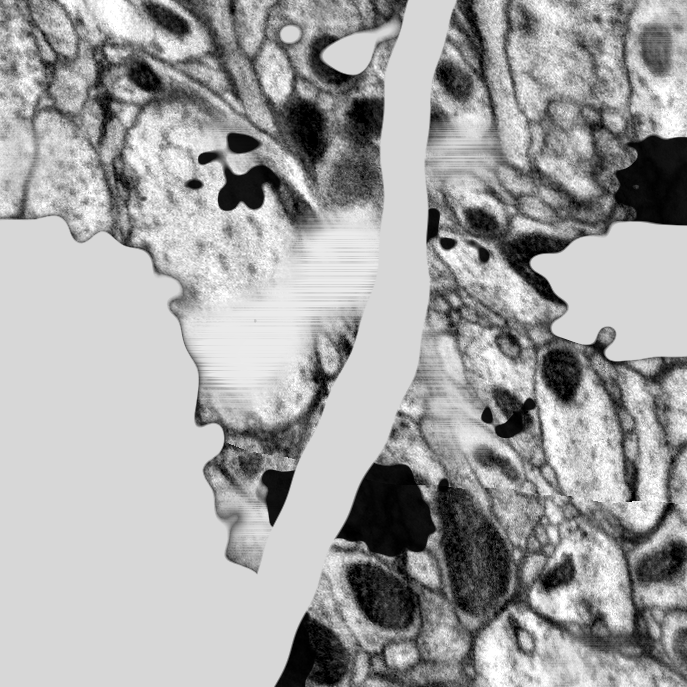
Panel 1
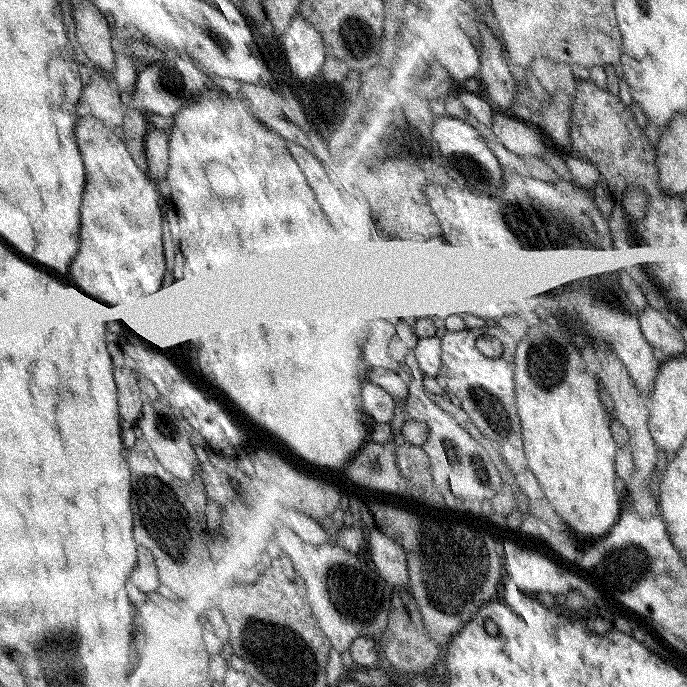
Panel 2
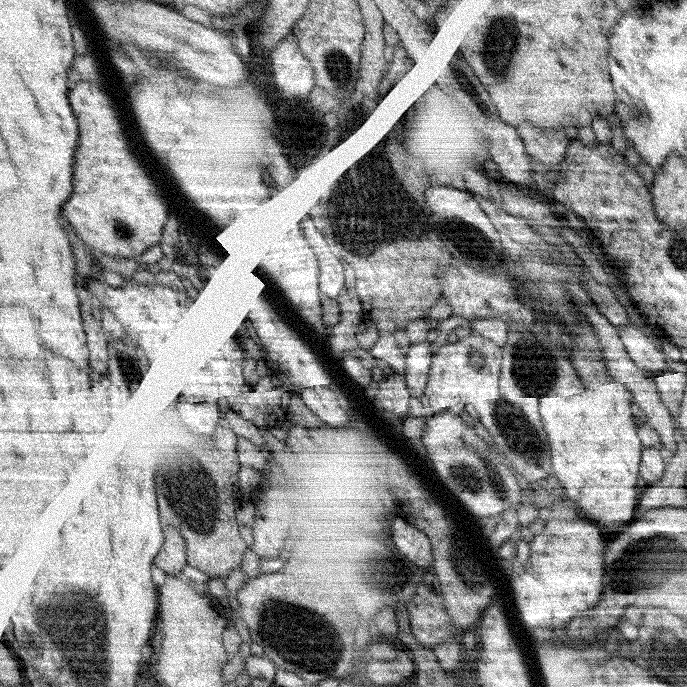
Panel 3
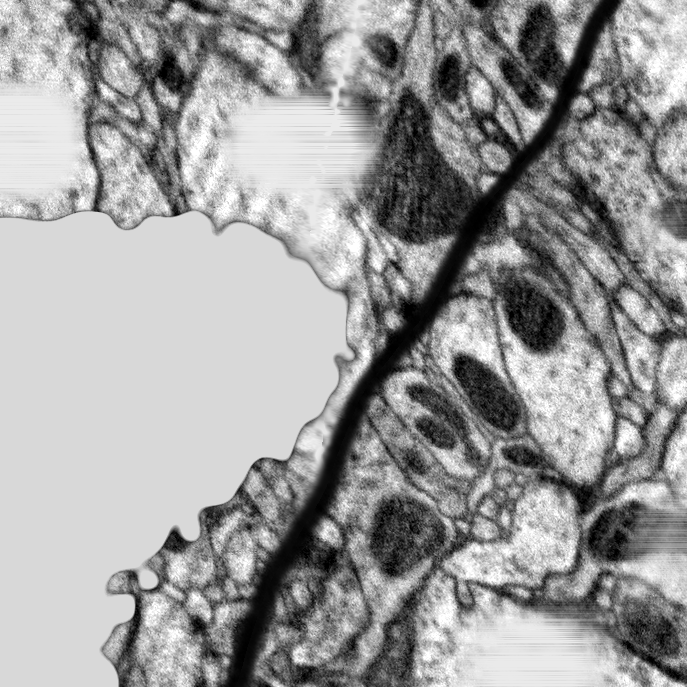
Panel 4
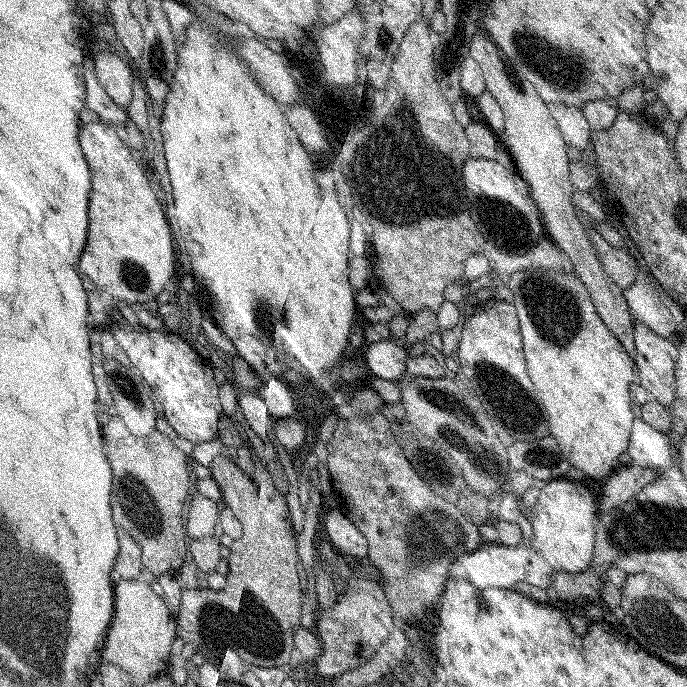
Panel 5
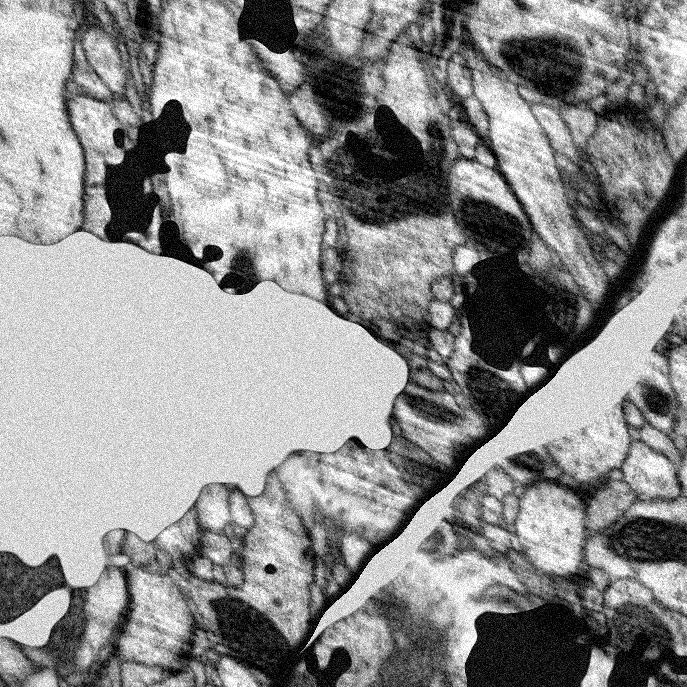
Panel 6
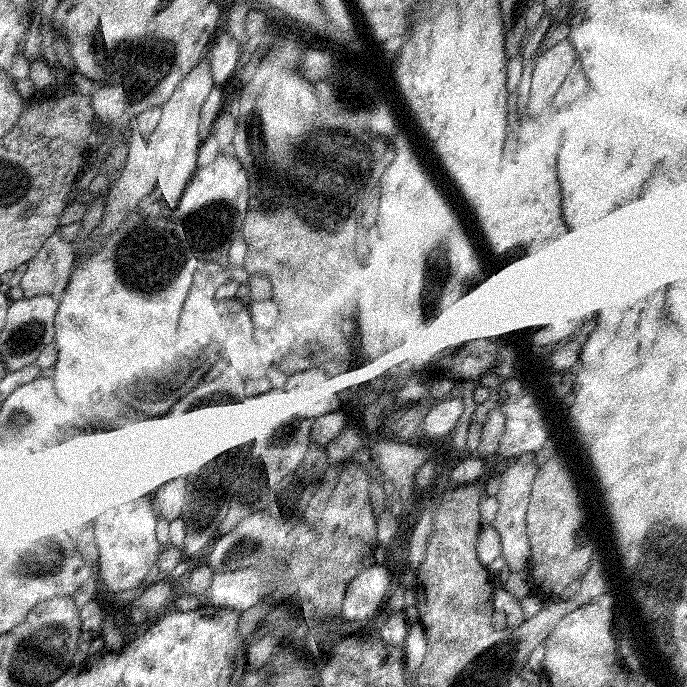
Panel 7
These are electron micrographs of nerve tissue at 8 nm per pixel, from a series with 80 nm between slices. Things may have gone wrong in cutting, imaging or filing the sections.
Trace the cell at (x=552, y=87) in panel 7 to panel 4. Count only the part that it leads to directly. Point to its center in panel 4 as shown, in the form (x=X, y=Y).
(x=118, y=72)

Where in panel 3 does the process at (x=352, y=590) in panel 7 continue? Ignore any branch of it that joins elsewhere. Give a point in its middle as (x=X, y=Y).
(x=407, y=541)

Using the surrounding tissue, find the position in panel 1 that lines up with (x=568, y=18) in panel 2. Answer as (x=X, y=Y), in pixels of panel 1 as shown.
(x=581, y=68)

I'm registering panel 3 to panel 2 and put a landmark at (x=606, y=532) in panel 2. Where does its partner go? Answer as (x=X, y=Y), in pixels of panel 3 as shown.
(x=629, y=529)

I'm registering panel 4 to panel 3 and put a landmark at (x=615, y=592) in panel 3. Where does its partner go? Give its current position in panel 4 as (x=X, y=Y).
(x=590, y=564)

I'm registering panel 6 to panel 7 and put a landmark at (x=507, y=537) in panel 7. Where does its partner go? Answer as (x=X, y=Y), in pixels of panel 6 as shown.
(x=218, y=502)

